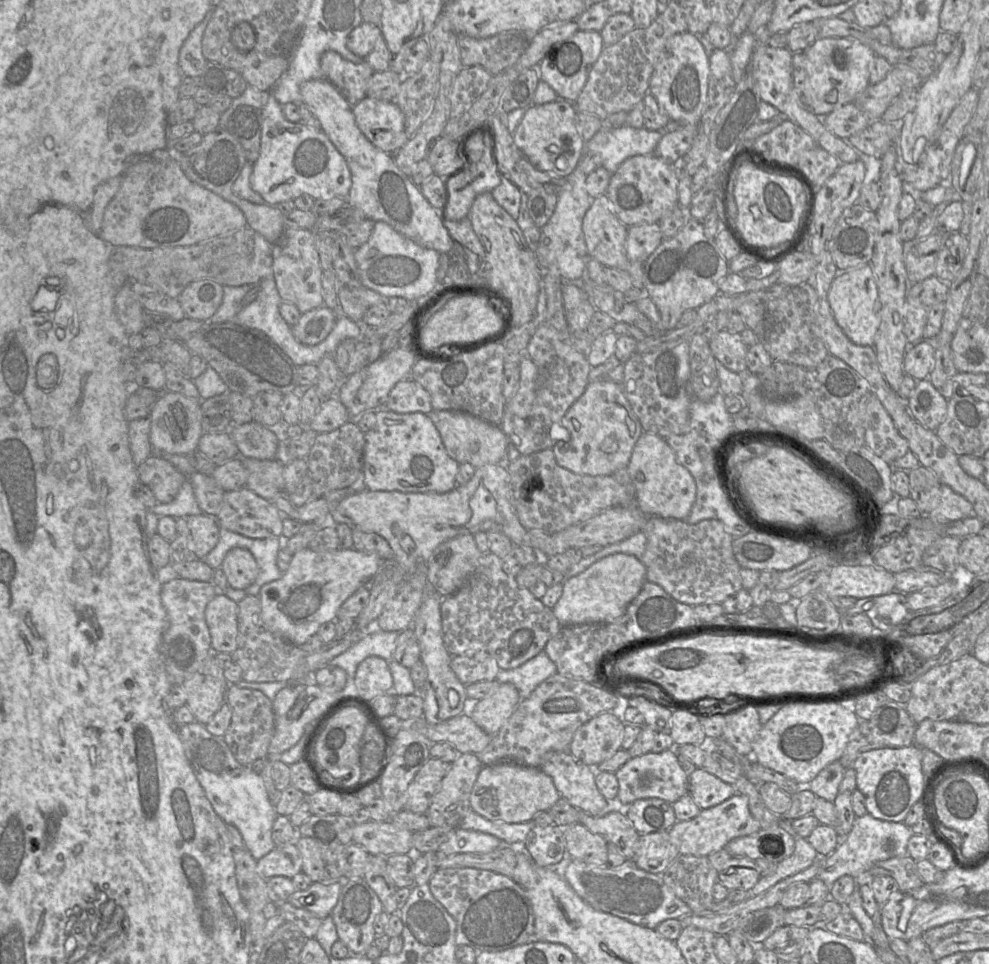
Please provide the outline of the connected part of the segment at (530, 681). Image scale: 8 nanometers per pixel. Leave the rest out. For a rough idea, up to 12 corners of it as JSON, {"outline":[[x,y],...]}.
{"outline":[[543,650],[515,669],[496,680],[513,684],[520,703],[556,673]]}

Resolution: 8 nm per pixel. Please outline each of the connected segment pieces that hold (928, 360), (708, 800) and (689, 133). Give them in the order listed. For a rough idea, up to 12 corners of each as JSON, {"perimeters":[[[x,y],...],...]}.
{"perimeters":[[[922,339],[904,356],[904,373],[928,378],[934,365],[935,344]],[[703,768],[689,776],[689,794],[700,809],[735,793]],[[698,125],[665,134],[654,155],[679,163],[691,148]]]}

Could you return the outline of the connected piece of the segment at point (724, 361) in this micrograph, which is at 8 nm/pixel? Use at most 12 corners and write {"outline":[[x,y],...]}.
{"outline":[[721,330],[709,340],[728,370],[748,372],[748,346],[740,333]]}

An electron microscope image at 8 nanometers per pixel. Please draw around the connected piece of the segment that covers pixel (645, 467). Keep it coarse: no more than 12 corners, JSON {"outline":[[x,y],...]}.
{"outline":[[643,432],[627,470],[645,515],[684,520],[696,482]]}

